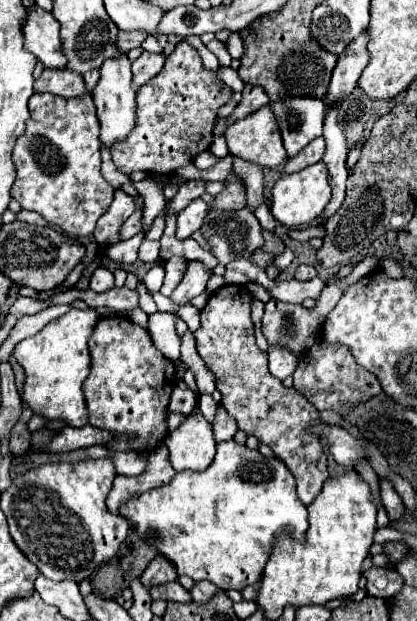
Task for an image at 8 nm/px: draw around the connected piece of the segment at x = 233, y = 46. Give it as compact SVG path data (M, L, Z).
M234 32L234 34L230 36L226 48L228 48L228 52L230 52L232 58L236 58L236 60L242 58L242 54L244 54L244 44L242 44L242 38L240 38L238 32Z

